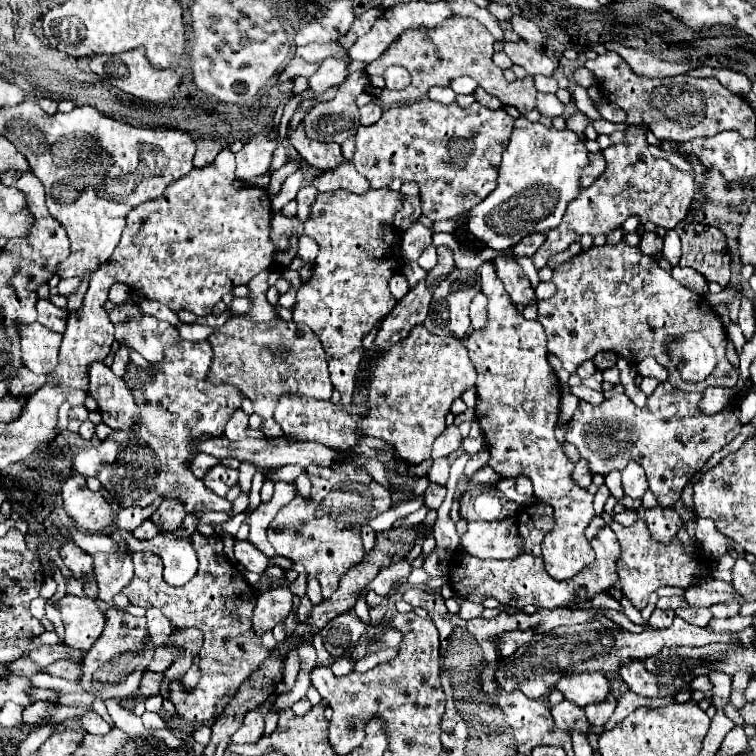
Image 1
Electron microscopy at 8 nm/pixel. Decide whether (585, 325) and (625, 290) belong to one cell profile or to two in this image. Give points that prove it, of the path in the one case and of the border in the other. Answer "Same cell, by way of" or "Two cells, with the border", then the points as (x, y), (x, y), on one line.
Same cell, by way of (601, 314)

